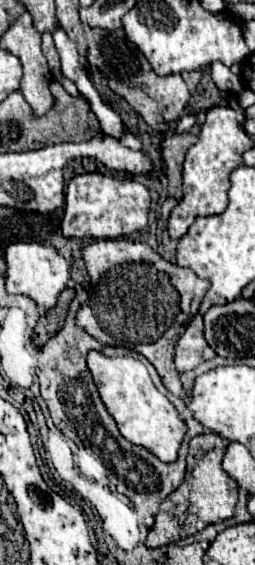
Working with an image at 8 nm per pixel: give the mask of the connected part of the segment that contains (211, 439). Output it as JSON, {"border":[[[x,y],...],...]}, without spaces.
{"border":[[[204,433],[190,439],[186,479],[174,493],[170,493],[162,501],[154,527],[148,531],[146,547],[154,549],[168,543],[176,543],[178,539],[194,535],[210,523],[220,523],[234,515],[234,505],[238,501],[238,483],[222,469],[224,453],[226,443],[216,433]]]}

